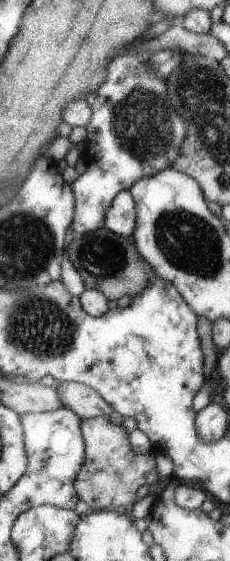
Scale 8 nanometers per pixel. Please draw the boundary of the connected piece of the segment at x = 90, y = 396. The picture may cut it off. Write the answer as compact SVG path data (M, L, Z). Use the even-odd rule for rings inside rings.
M58 382L55 387L60 403L80 418L109 416L111 406L90 387L77 382Z

